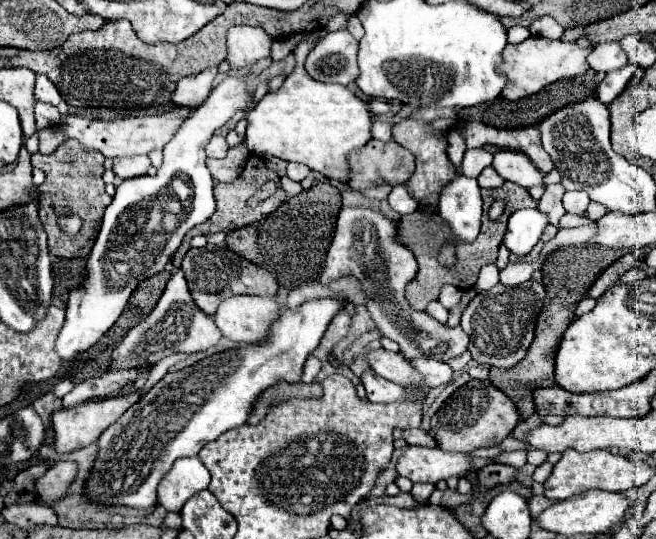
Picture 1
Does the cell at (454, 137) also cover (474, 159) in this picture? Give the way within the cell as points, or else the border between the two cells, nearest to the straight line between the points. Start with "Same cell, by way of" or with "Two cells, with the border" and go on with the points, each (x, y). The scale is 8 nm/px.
Two cells, with the border (459, 169), (461, 167), (465, 152), (468, 149)

